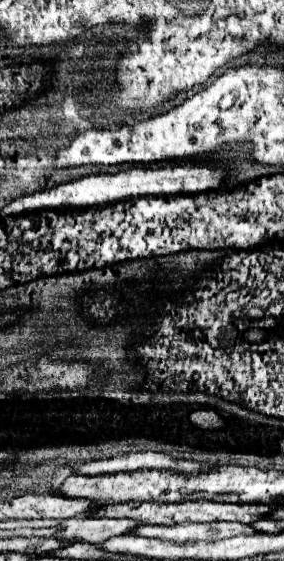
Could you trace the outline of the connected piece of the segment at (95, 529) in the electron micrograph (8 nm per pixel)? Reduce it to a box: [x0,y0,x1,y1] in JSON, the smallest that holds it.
[60,517,140,545]

